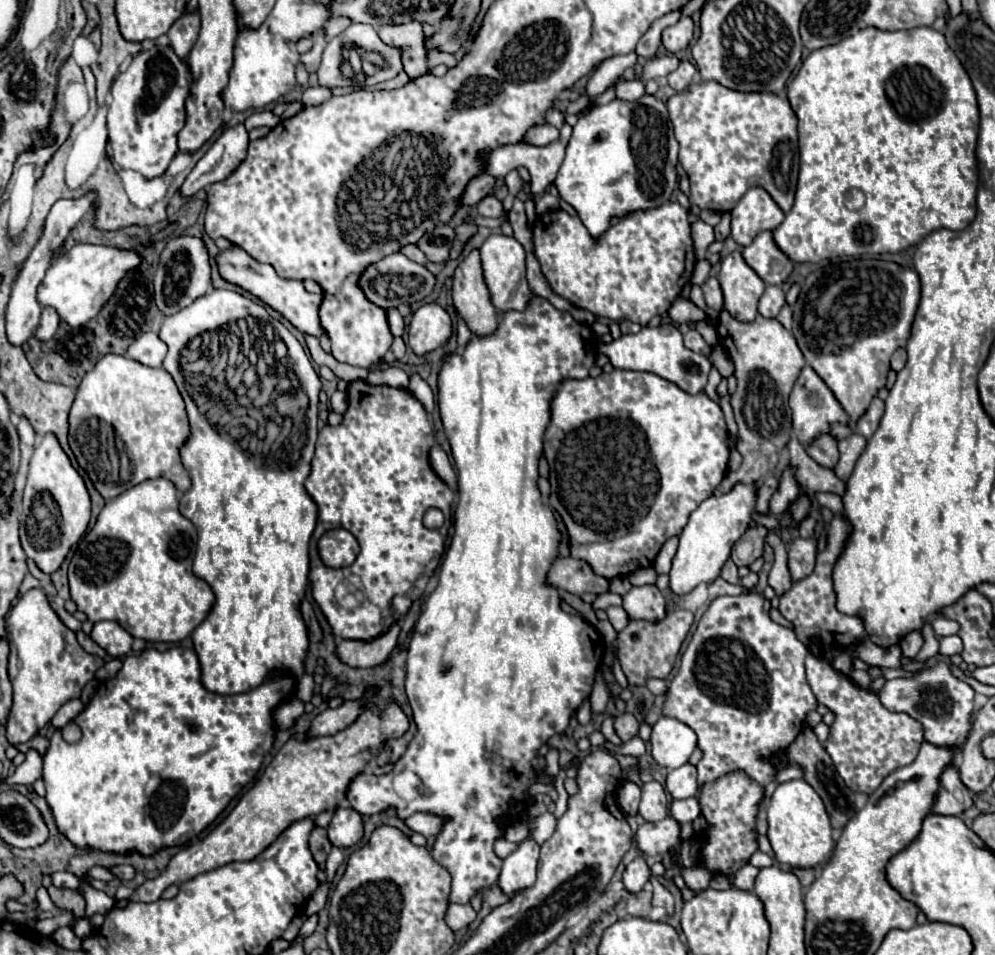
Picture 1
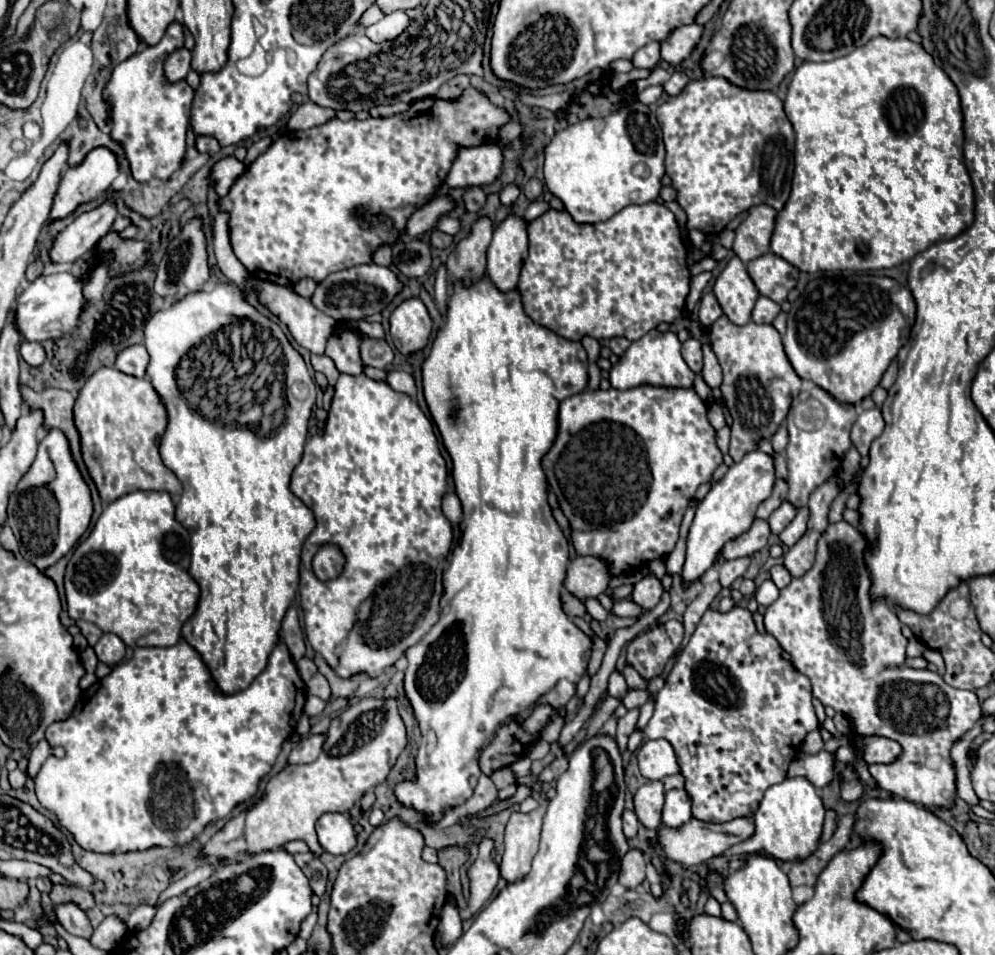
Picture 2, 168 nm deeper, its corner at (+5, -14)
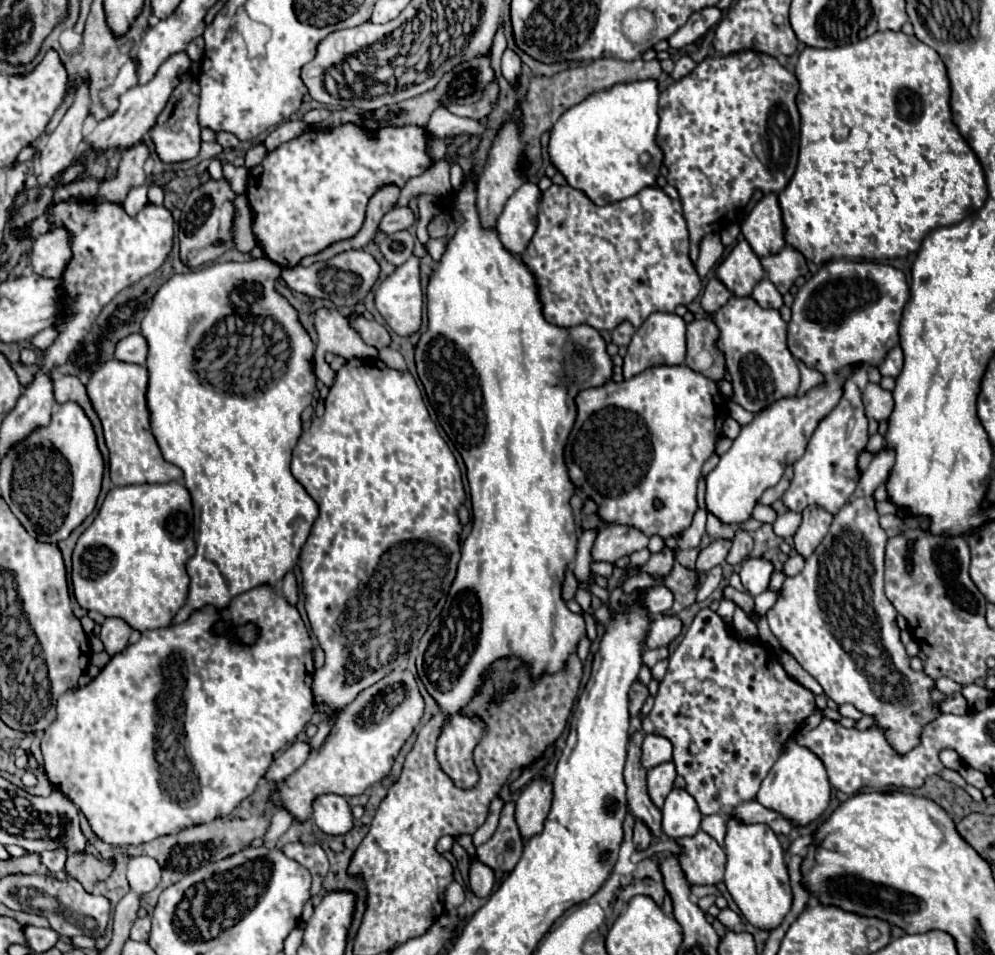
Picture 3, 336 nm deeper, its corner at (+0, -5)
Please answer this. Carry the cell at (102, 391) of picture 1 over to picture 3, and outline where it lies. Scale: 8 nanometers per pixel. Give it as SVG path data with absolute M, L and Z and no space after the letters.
M108 360L106 364L102 364L86 384L92 406L104 426L104 438L110 450L110 476L116 486L182 480L182 470L162 458L160 448L150 432L146 386L148 370L144 366L120 360Z

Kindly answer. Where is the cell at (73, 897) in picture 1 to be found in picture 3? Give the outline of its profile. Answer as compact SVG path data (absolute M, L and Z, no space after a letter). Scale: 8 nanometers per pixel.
M70 854L66 862L66 872L70 878L76 878L86 892L92 892L98 880L106 880L114 868L114 858L98 860L94 854Z

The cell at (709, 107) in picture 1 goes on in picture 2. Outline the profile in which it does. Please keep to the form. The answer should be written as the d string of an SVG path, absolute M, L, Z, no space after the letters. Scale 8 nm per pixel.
M709 77L709 79L701 79L701 81L691 81L685 91L681 91L681 95L671 97L669 101L665 101L663 105L657 107L657 121L663 129L663 141L665 141L665 149L667 149L667 157L665 157L665 169L667 175L673 181L673 189L677 191L677 203L685 209L687 213L687 227L689 229L699 229L705 235L719 235L721 229L725 229L725 225L729 221L733 221L739 213L747 211L749 207L755 205L769 205L777 211L781 211L781 207L785 207L787 199L789 199L789 191L791 191L791 179L793 179L793 145L795 145L795 131L793 125L789 123L785 111L783 111L783 101L773 93L773 91L747 91L747 89L739 89L735 85L731 85L729 81L721 79L721 77Z

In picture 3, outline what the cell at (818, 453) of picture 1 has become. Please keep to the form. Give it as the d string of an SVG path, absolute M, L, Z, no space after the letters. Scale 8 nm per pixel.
M810 506L802 512L802 524L794 534L794 544L804 558L808 558L816 550L816 546L822 542L822 538L830 528L830 522L832 522L832 514L828 514L822 508Z

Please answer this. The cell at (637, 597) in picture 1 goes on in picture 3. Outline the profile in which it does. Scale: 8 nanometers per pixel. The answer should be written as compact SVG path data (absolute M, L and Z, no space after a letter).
M664 548L664 550L652 554L650 560L642 566L642 570L652 576L666 576L666 574L670 574L672 564L674 564L674 550Z

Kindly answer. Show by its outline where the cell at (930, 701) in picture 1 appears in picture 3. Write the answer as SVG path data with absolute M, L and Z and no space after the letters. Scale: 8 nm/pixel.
M884 446L862 472L852 498L834 516L830 532L824 536L816 552L806 558L804 570L794 578L786 578L780 598L768 610L766 618L782 650L796 658L796 662L822 686L828 698L836 704L854 704L860 712L874 716L876 726L888 728L890 744L900 754L906 754L920 742L922 726L938 716L938 704L944 694L932 688L932 678L910 668L910 658L900 642L900 630L896 626L896 610L884 594L884 546L888 536L878 524L876 500L872 496L874 490L888 480L892 466L894 450Z

